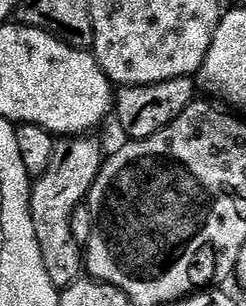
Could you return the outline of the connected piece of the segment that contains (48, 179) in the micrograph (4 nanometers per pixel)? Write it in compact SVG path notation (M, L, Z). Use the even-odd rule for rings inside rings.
M68 136L57 141L56 151L50 160L50 168L46 168L46 172L42 172L31 183L30 216L34 220L34 236L38 236L38 248L42 248L42 264L46 264L46 272L50 272L50 280L58 288L68 286L81 277L82 267L86 262L82 247L74 240L74 232L70 232L70 216L74 208L81 206L87 199L102 165L100 146L96 142L91 142L90 139L91 137L88 136Z

